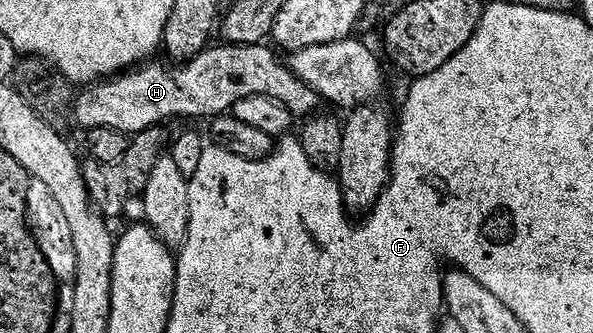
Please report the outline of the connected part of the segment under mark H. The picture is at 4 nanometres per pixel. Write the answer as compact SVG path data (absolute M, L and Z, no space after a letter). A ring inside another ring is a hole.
M218 43L185 64L139 64L113 79L85 86L72 105L72 117L74 115L86 131L111 129L137 135L165 126L165 121L173 117L221 117L229 114L240 99L248 99L248 95L268 95L272 99L280 99L280 103L284 103L284 107L288 107L288 111L298 119L317 114L320 109L318 93L304 79L297 77L289 64L283 58L281 61L270 47L266 43Z

